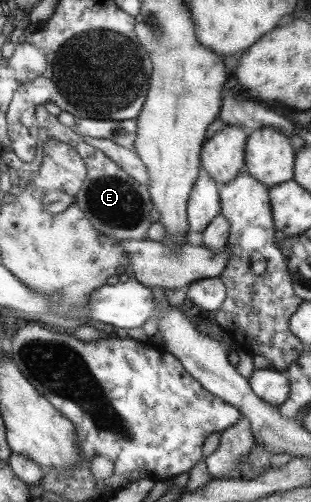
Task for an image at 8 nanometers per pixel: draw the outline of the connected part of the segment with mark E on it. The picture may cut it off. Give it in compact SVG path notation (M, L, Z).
M42 106L37 109L36 122L39 140L57 139L67 143L84 162L86 177L74 196L74 203L84 212L85 218L90 220L92 226L113 242L147 239L147 230L152 223L150 212L153 206L146 185L139 184L127 176L115 162L81 140L74 130L63 126Z

